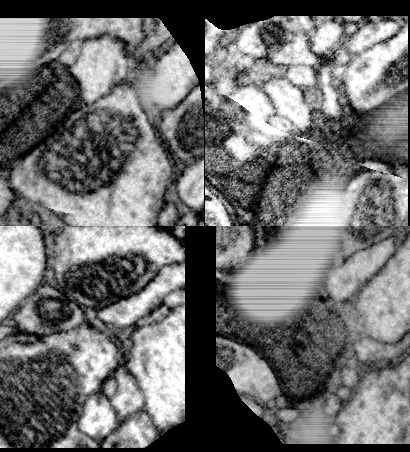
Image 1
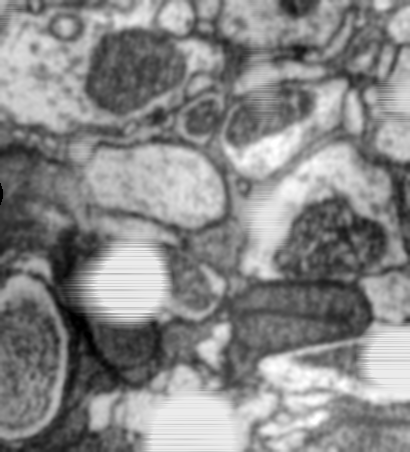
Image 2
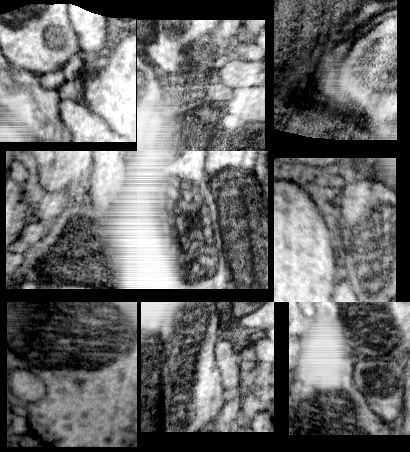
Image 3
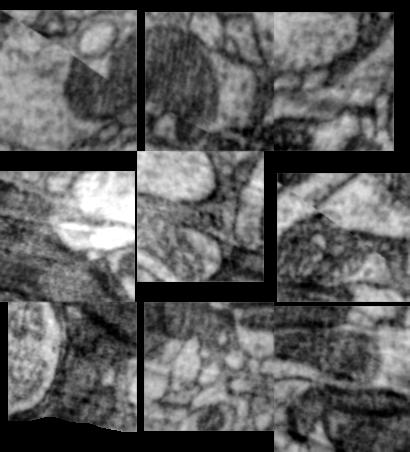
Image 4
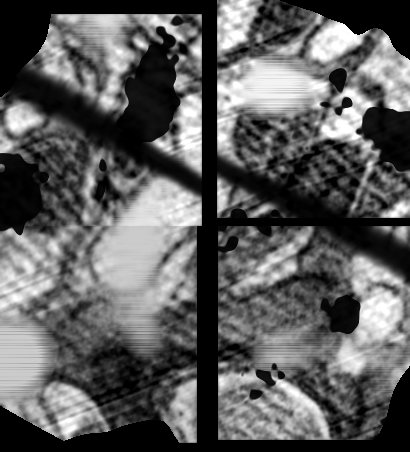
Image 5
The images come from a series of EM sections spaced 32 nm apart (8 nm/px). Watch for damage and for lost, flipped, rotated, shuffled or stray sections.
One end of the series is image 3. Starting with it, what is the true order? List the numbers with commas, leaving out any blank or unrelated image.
3, 4, 1, 5, 2

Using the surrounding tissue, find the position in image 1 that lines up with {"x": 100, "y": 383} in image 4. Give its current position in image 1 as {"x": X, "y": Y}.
{"x": 229, "y": 146}

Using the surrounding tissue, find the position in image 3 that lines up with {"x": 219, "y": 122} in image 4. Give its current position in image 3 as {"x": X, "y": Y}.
{"x": 347, "y": 388}

